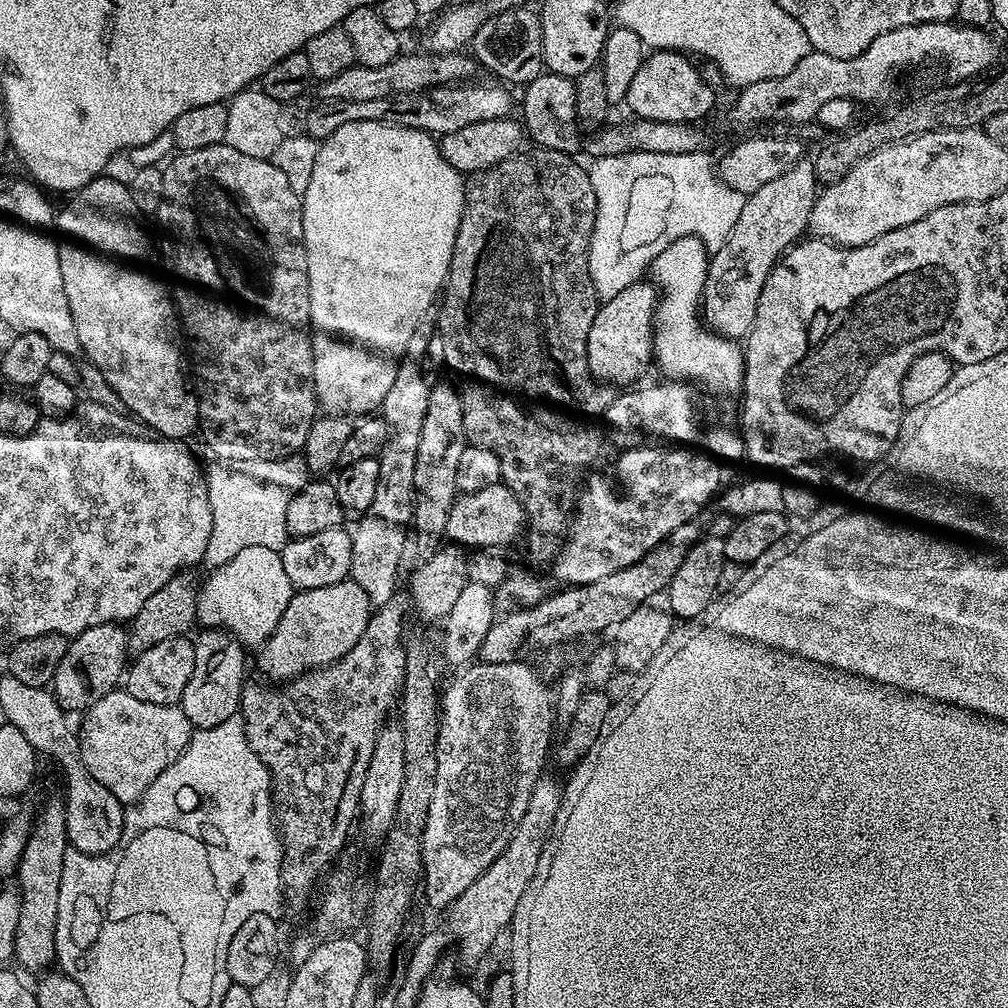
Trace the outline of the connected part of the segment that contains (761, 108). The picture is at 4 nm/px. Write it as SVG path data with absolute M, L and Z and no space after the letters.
M959 22L911 24L882 34L854 58L830 58L830 54L810 50L790 74L782 74L782 78L766 78L739 89L740 97L732 108L732 120L736 124L799 126L813 123L816 115L827 104L835 105L838 98L850 98L861 105L880 104L891 98L896 79L903 72L923 64L941 64L948 71L949 81L971 80L987 73L1000 56L1000 48L990 33L983 28L965 28Z

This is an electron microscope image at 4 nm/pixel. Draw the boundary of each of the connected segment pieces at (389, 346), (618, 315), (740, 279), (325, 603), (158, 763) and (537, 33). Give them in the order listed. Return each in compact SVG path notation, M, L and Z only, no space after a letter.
M384 120L378 122L346 122L346 126L338 126L338 130L334 130L334 134L330 134L319 145L317 150L317 158L314 163L314 174L310 179L310 186L302 196L304 213L302 214L302 222L304 223L304 245L306 246L306 262L308 263L308 277L310 278L310 314L312 315L312 326L316 333L314 336L314 347L316 349L316 357L314 358L314 378L316 379L316 394L321 405L324 404L336 414L351 414L353 412L356 418L363 417L365 414L372 414L383 405L386 394L390 391L390 386L394 386L394 376L400 365L400 359L404 356L406 346L410 342L410 334L414 334L414 330L418 326L420 320L425 319L426 314L432 308L432 303L437 303L438 297L441 295L442 289L448 279L448 267L452 264L452 255L454 254L454 242L458 234L458 226L460 219L464 213L464 190L466 187L465 177L458 170L454 170L454 166L446 160L440 152L440 145L437 137L431 136L429 132L422 130L410 130L406 126L390 126Z
M637 282L597 307L594 326L590 326L590 338L586 338L586 358L597 381L609 386L632 386L643 381L640 379L654 364L652 333L657 303L657 289L651 283Z
M801 158L778 174L752 196L744 197L742 214L730 230L730 238L718 251L711 253L702 301L702 319L713 332L739 341L754 326L758 294L781 256L808 232L810 214L818 195L816 166L811 159Z
M350 578L334 582L334 586L318 586L318 590L297 591L286 610L282 610L282 618L278 618L278 626L270 638L259 645L260 657L256 664L264 675L261 677L272 682L287 682L303 672L332 664L350 651L358 638L362 638L373 611L374 605L366 590Z
M117 690L106 694L83 713L84 729L79 729L82 762L89 773L102 782L107 790L121 801L124 806L131 806L142 798L142 794L186 750L188 740L194 731L186 714L175 704L155 704L142 702L126 690Z
M531 7L506 10L487 20L482 30L474 34L470 45L471 55L481 69L489 68L497 81L523 86L534 82L534 78L545 71L542 26L539 15L532 11Z

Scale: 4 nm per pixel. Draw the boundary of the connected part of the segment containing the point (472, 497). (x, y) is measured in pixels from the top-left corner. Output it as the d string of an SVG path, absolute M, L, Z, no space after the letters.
M503 484L486 486L486 490L457 495L450 510L447 539L468 550L496 550L508 544L526 528L526 509L508 487Z

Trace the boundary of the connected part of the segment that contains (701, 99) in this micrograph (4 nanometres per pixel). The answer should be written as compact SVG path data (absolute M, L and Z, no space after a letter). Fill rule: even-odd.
M656 50L645 55L634 82L626 97L626 105L633 112L633 117L654 122L689 122L703 121L703 116L712 108L712 88L700 77L700 72L688 60L685 53L675 50Z

